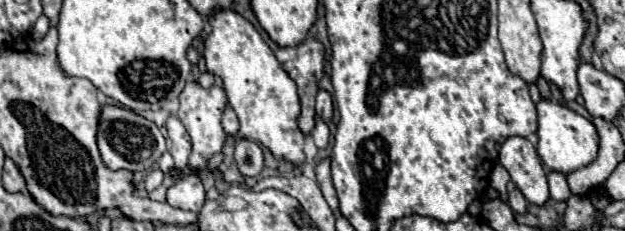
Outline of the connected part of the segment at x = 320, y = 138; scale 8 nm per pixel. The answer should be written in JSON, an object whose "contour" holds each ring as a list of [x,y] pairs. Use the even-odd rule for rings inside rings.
{"contour":[[[315,116],[315,126],[313,126],[313,130],[311,130],[311,138],[315,140],[317,148],[325,148],[325,146],[327,146],[329,126],[327,126],[319,116]]]}

